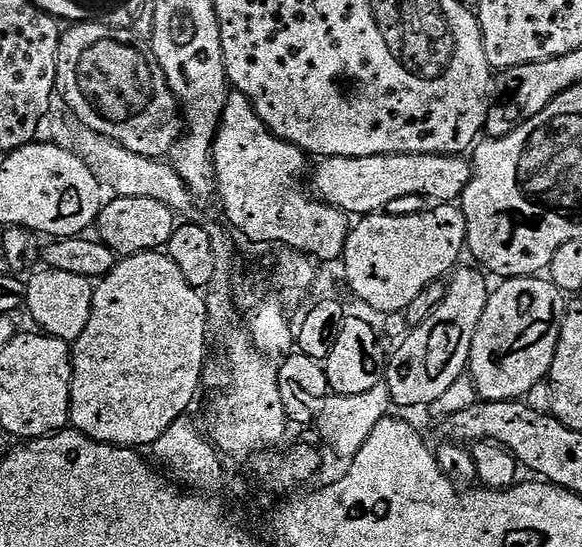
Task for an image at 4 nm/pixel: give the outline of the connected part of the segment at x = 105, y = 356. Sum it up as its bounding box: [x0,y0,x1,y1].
[70,251,209,447]

